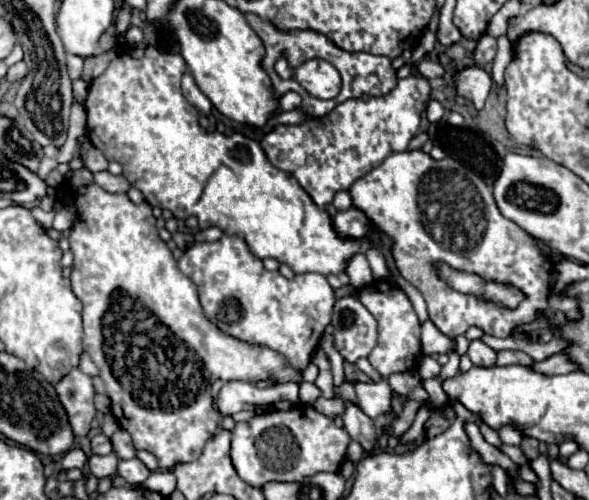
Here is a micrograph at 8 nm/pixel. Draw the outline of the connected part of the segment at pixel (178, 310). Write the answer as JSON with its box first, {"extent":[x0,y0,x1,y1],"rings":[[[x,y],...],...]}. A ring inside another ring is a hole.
{"extent":[59,183,301,469],"rings":[[[97,183],[79,187],[73,195],[69,191],[71,187],[63,185],[59,199],[71,197],[77,207],[77,221],[69,233],[69,249],[73,253],[69,279],[75,297],[83,303],[83,347],[101,371],[99,377],[105,383],[105,395],[111,399],[111,411],[119,425],[129,431],[137,449],[145,449],[157,457],[161,469],[199,459],[205,443],[215,435],[221,417],[213,409],[211,399],[211,383],[215,379],[241,379],[251,383],[259,379],[273,379],[277,383],[301,381],[301,373],[285,365],[279,353],[227,337],[207,321],[195,283],[177,269],[175,257],[157,235],[155,217],[147,201],[135,205],[127,193],[113,195]]]}

